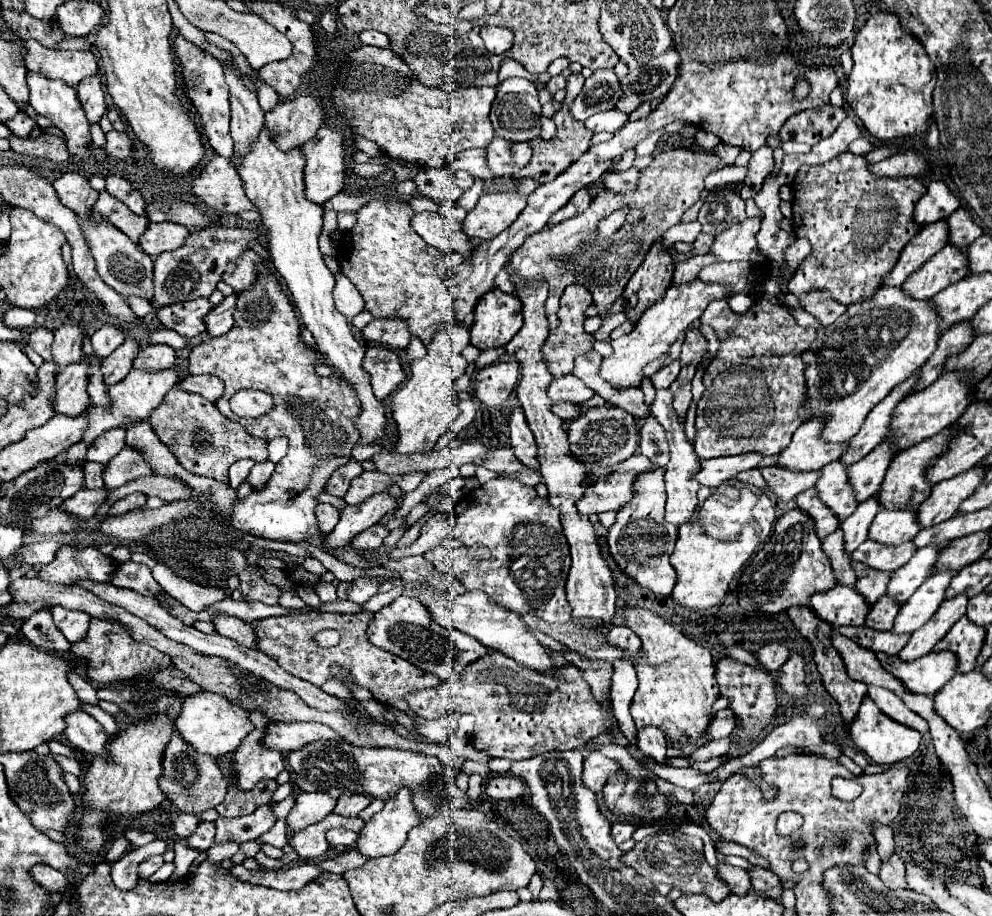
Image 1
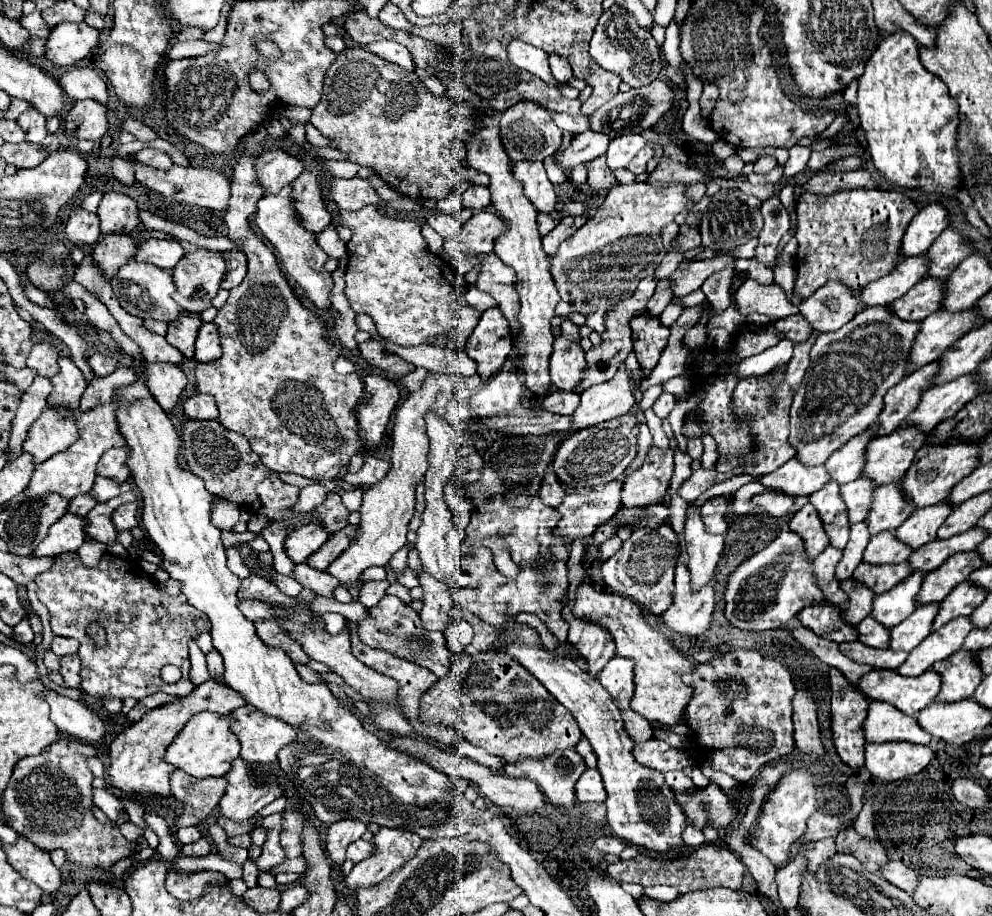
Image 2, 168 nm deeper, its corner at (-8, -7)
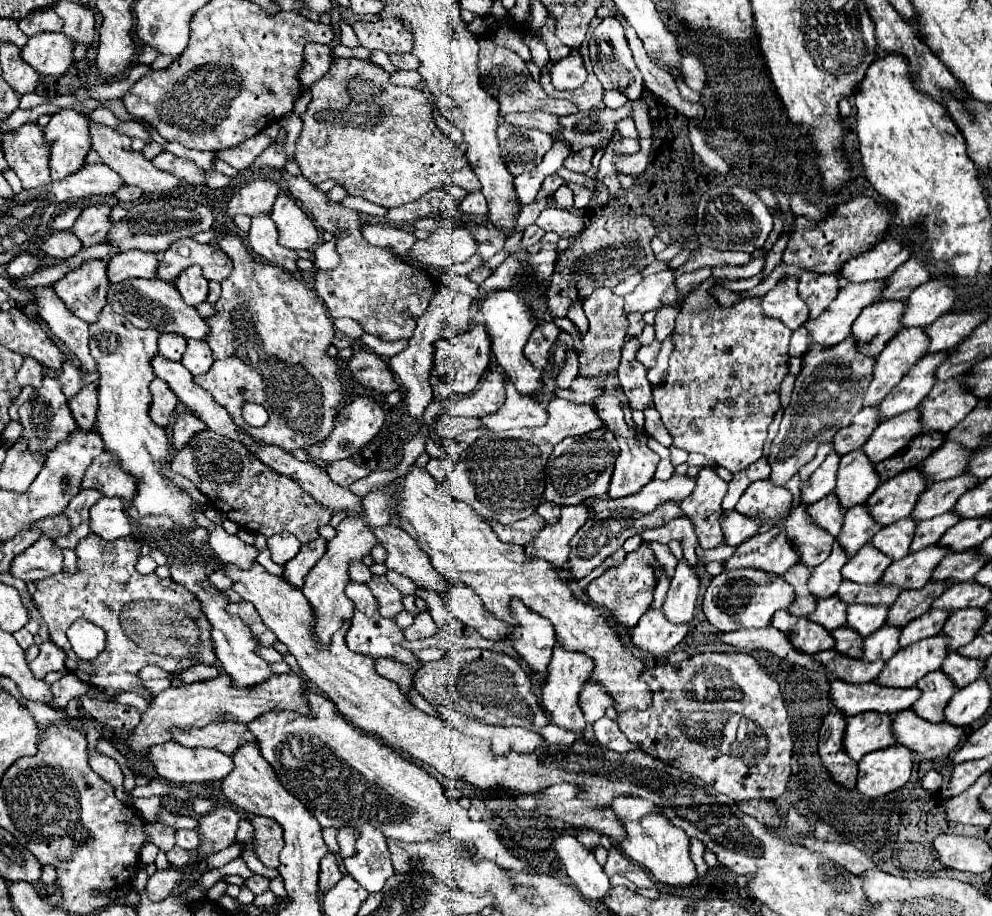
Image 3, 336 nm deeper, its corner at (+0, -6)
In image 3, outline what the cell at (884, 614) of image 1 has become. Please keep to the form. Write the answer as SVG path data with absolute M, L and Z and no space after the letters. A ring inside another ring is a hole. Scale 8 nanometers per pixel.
M844 625L836 631L832 631L832 637L836 639L834 649L838 649L840 653L844 653L846 657L862 657L864 649L862 649L862 637L856 629Z

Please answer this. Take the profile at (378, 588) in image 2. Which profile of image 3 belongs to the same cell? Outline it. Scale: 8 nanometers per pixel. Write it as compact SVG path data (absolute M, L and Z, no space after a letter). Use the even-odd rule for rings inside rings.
M354 563L354 565L350 565L350 577L356 583L368 583L372 579L372 573L364 563Z

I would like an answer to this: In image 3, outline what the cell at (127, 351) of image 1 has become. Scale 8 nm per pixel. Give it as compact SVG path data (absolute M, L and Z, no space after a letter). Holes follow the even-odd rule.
M96 383L86 385L78 395L70 399L70 411L74 413L74 419L82 429L90 429L96 423L96 409Z

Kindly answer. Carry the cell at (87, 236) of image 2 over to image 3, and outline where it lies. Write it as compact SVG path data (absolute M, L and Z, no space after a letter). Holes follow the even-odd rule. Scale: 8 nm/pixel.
M66 229L66 231L54 231L44 243L42 243L42 251L54 259L70 259L72 255L76 255L82 249L82 241L78 241L78 237Z

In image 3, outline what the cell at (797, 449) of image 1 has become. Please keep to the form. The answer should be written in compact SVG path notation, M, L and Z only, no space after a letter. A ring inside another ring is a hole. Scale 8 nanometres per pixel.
M770 479L754 481L740 497L736 509L748 517L764 517L766 521L782 517L792 507L792 493L786 487L774 485Z

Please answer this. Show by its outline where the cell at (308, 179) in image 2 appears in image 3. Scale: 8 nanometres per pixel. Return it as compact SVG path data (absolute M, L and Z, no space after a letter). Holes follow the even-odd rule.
M280 193L276 197L272 209L272 221L276 223L280 233L278 241L284 247L298 251L298 249L310 249L318 243L318 229L314 221L286 193Z

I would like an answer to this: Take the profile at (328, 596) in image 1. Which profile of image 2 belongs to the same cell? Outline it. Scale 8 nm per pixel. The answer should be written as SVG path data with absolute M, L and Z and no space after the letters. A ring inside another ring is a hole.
M322 614L320 620L326 624L324 628L326 628L328 632L332 632L332 634L334 634L334 632L338 634L338 632L342 630L342 624L346 622L346 618L340 616L340 614Z

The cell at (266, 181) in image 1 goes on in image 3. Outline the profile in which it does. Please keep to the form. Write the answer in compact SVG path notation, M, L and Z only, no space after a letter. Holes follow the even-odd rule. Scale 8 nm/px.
M268 213L252 217L248 245L260 259L266 259L268 263L272 263L280 269L286 269L290 273L300 271L298 263L296 263L298 253L294 249L286 249L286 247L278 245L278 229Z

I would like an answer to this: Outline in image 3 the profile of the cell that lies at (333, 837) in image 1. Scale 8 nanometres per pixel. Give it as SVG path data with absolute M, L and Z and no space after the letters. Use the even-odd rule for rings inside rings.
M364 825L364 827L358 827L358 829L360 829L360 837L356 841L356 853L352 857L344 859L344 867L368 893L376 893L386 883L386 877L390 877L394 873L388 843L386 843L386 837L370 825Z

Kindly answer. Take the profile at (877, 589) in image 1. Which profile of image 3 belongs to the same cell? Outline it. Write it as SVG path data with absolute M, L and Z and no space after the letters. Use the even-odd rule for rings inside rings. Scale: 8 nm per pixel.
M832 595L828 599L820 599L818 609L812 615L808 615L808 619L816 621L828 631L834 631L846 625L846 607L848 607L846 601L842 601L838 595Z

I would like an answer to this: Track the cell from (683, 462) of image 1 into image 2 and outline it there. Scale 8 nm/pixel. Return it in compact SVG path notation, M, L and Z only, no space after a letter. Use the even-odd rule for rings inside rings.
M700 508L688 514L684 538L688 546L688 570L692 590L700 590L706 586L714 574L714 568L720 560L720 552L724 548L724 536L712 536L704 530L700 520Z

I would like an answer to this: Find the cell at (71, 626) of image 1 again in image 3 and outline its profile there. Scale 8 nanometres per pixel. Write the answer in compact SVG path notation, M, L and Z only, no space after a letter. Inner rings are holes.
M52 641L40 645L40 655L30 661L30 669L36 677L44 677L50 671L62 671L64 669L66 653Z

